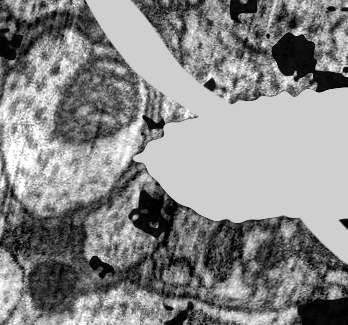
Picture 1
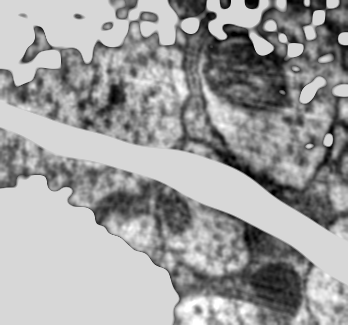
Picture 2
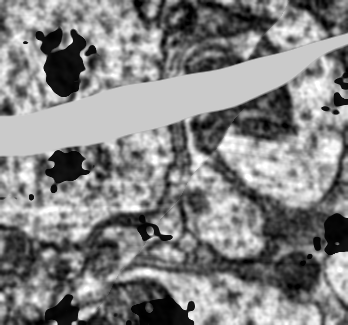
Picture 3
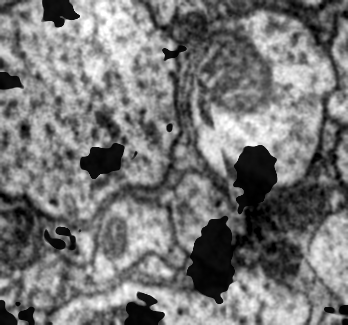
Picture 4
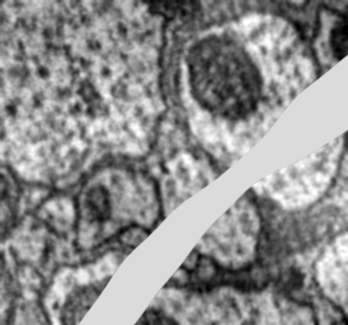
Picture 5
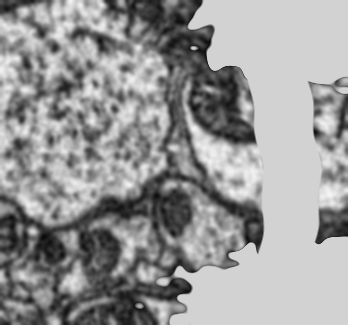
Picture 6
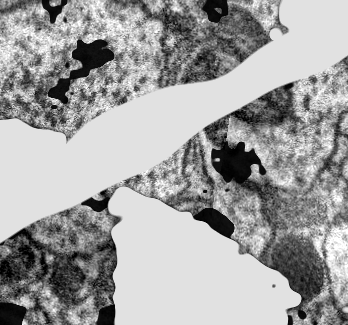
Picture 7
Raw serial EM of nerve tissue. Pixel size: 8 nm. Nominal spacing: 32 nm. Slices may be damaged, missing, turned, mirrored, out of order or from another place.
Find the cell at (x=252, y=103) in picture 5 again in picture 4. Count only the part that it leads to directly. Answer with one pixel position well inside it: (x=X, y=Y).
(x=259, y=100)

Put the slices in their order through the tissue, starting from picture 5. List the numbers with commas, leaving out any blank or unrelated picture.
5, 4, 3, 1, 2, 6, 7

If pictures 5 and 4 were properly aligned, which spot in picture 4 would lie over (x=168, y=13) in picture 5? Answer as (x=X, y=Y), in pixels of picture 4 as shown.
(x=181, y=38)

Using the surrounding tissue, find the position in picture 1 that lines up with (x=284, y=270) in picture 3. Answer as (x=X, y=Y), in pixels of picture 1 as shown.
(x=67, y=280)

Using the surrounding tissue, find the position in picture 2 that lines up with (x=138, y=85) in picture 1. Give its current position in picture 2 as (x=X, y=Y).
(x=204, y=57)

